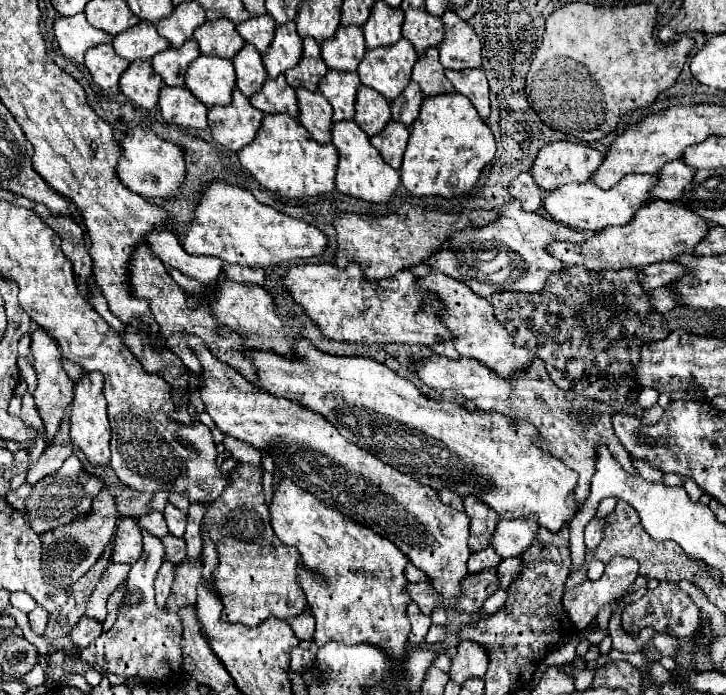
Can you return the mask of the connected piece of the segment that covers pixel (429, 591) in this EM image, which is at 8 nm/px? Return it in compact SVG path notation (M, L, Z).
M420 582L420 584L408 584L406 586L410 596L412 596L412 602L418 604L418 608L424 612L424 614L432 614L432 610L436 608L436 604L442 604L444 600L440 598L440 594L436 594L434 586L430 582Z

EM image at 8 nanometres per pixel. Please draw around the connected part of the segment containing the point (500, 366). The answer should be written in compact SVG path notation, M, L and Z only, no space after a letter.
M432 272L430 276L420 278L420 286L438 294L438 298L444 302L444 320L452 330L452 334L456 336L454 346L460 356L482 362L504 380L512 380L520 370L528 370L528 366L532 366L532 362L536 360L536 354L524 348L516 348L512 344L512 336L504 330L504 326L500 326L500 322L496 322L492 314L492 304L486 298L476 296L466 284L442 272Z

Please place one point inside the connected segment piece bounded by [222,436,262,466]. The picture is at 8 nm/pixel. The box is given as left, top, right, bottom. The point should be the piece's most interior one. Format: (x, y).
(243, 452)

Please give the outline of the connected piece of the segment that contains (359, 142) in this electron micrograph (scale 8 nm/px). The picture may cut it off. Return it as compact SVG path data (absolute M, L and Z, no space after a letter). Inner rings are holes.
M354 120L348 122L336 122L332 126L332 144L340 152L340 164L336 174L336 190L366 202L384 204L392 198L396 188L400 186L400 172L394 170L380 158L380 152L370 144L370 138L360 130L360 126Z

